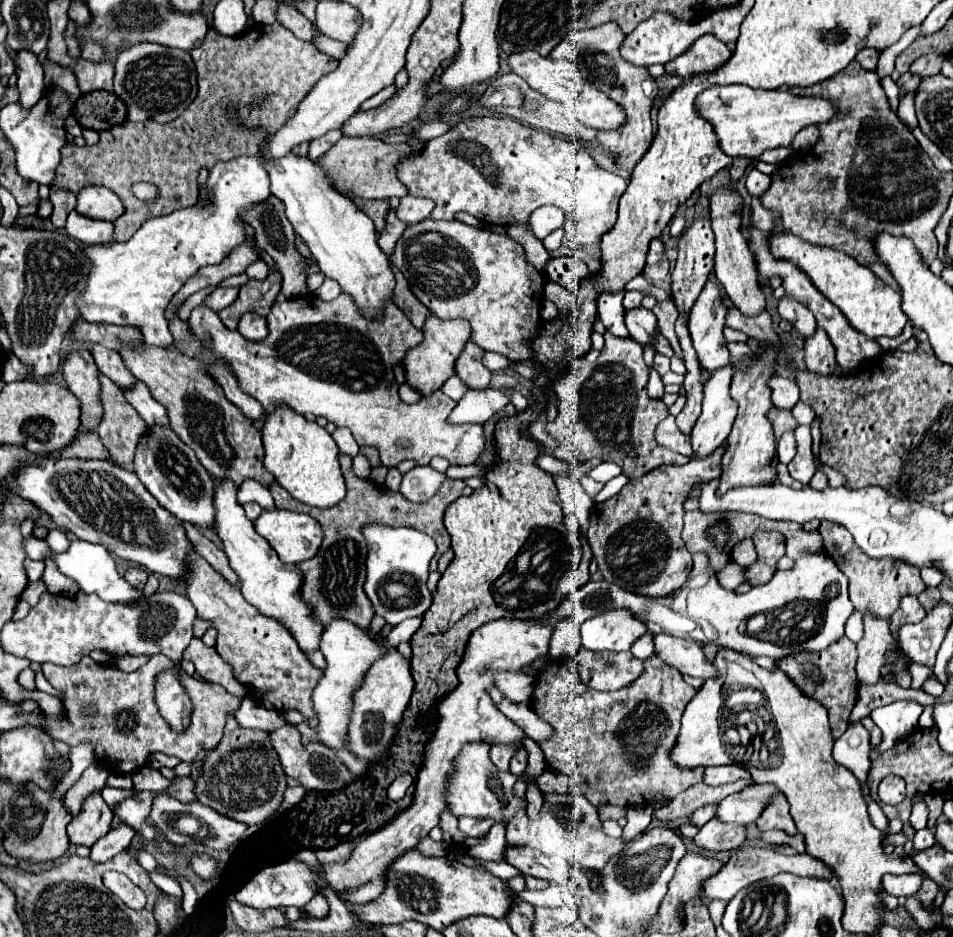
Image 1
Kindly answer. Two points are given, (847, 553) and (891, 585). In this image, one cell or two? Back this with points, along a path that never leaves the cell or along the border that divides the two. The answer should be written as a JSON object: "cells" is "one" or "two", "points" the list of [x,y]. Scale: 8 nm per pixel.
{"cells":"one","points":[[864,578]]}

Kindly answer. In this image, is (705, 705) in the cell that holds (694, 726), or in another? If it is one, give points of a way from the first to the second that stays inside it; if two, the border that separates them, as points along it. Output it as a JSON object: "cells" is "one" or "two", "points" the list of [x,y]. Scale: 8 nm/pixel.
{"cells":"one","points":[[697,716]]}

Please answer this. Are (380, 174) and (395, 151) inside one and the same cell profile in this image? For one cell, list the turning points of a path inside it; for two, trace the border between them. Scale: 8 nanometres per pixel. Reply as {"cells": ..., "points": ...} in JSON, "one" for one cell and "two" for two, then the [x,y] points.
{"cells":"one","points":[[388,163]]}

